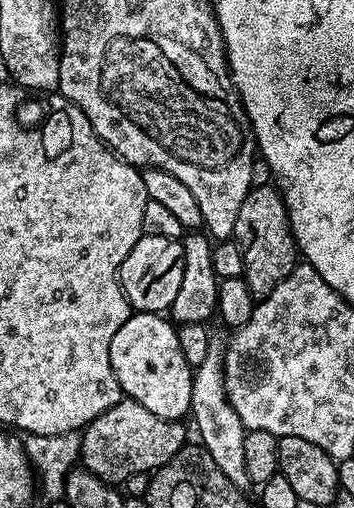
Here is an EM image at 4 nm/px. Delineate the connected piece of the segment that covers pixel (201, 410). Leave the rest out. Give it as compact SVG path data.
M213 338L209 342L209 354L205 354L205 362L201 362L199 368L194 369L191 381L190 419L195 419L195 428L199 431L198 443L221 466L225 478L233 482L235 487L243 490L251 484L249 474L245 470L245 438L247 429L244 428L241 418L237 418L237 410L227 397L225 390L225 378L223 377L223 353L225 351L224 341Z

